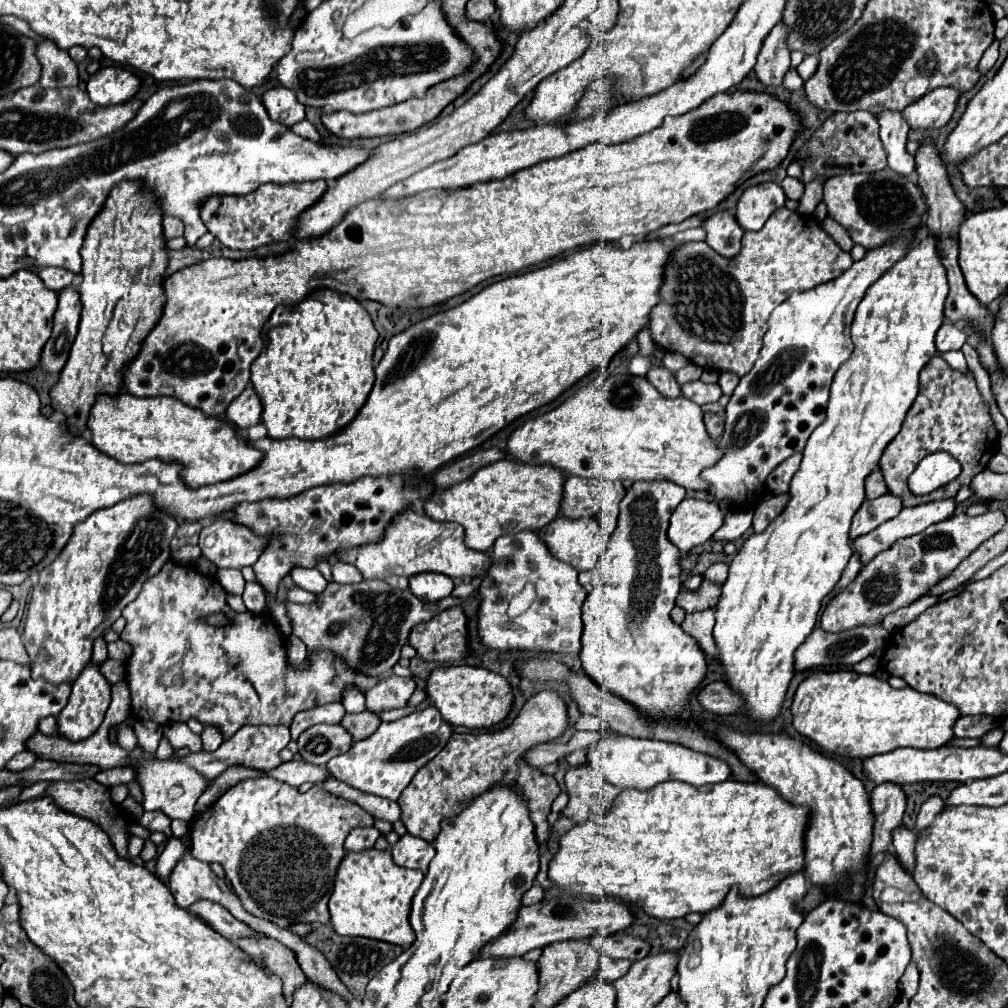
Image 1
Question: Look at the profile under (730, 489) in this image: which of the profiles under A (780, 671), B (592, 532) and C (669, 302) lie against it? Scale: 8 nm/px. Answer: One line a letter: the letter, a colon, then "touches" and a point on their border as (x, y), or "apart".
A: touches (853, 346)
B: apart
C: touches (781, 303)

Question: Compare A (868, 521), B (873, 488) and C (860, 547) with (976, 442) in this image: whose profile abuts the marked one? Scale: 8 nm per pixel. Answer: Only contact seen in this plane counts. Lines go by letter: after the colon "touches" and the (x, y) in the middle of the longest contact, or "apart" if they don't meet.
A: touches (898, 497)
B: touches (884, 479)
C: touches (928, 502)

